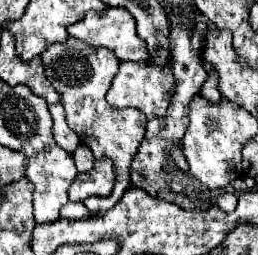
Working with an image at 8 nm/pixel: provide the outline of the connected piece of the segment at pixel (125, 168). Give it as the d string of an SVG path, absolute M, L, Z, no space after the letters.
M69 38L63 44L51 44L51 48L47 48L47 52L41 54L41 58L43 58L49 82L63 96L61 104L65 108L67 124L77 132L81 144L91 148L97 160L109 158L113 162L115 186L111 196L85 200L85 206L91 208L91 212L105 212L113 208L117 200L123 196L123 192L131 186L131 162L145 136L147 118L137 108L115 110L105 102L107 88L111 86L111 80L115 78L119 70L119 60L111 50L87 46L75 38Z

